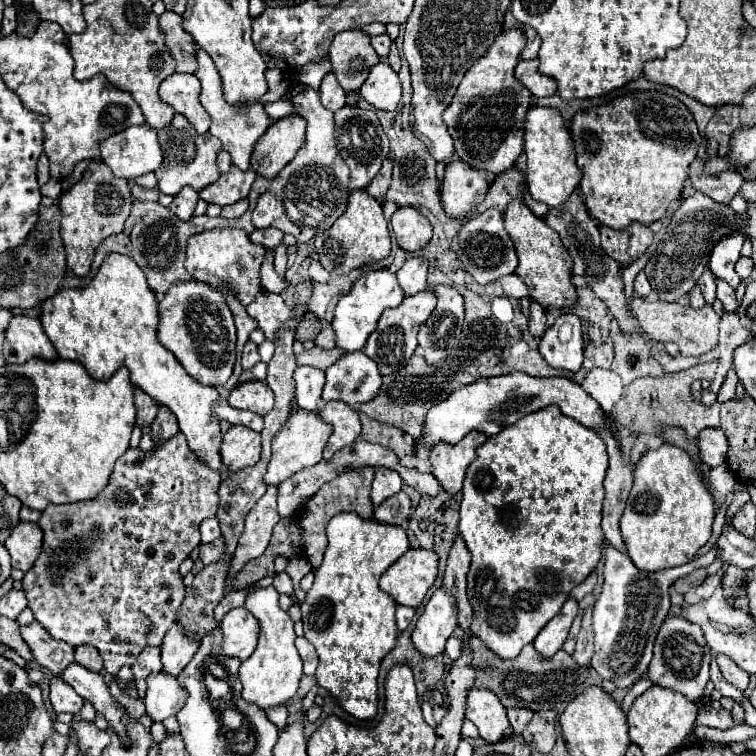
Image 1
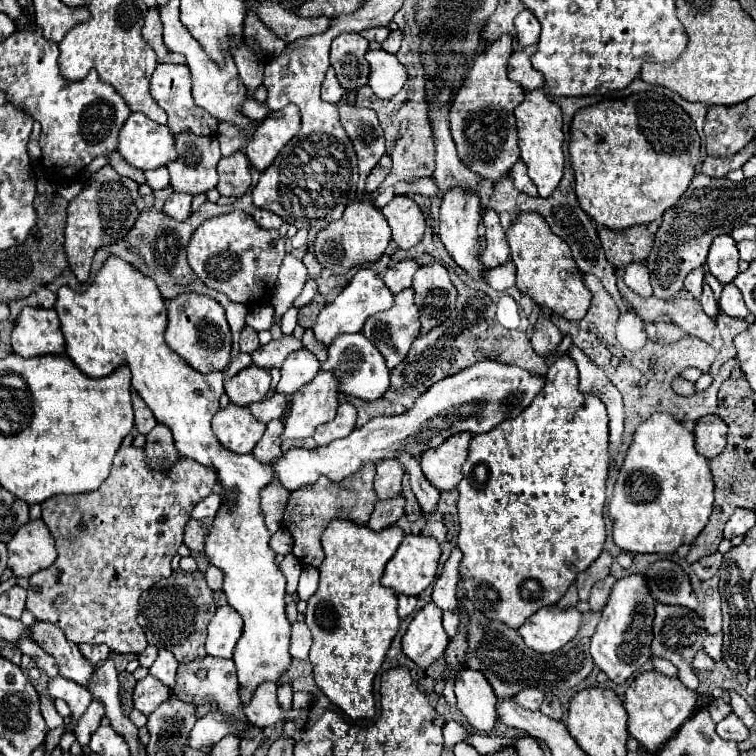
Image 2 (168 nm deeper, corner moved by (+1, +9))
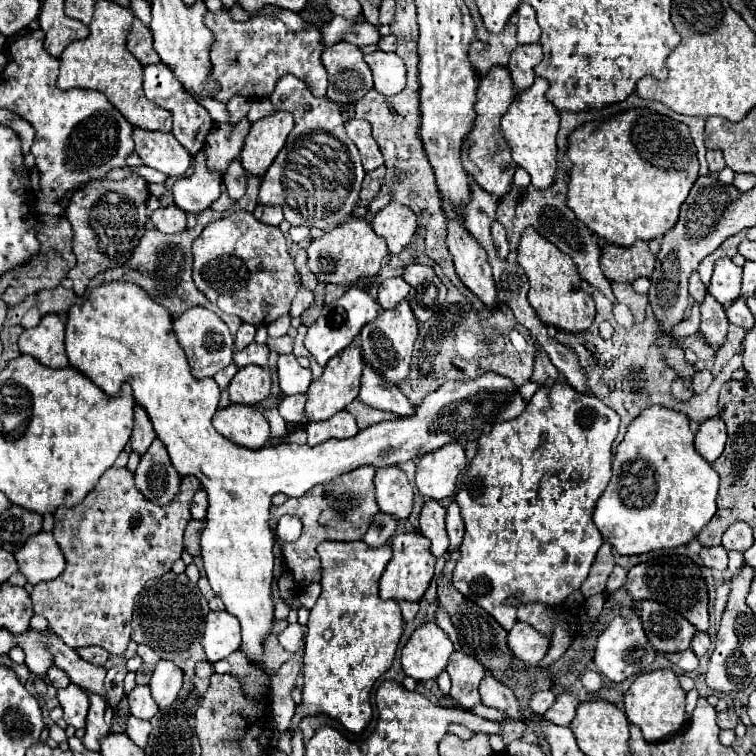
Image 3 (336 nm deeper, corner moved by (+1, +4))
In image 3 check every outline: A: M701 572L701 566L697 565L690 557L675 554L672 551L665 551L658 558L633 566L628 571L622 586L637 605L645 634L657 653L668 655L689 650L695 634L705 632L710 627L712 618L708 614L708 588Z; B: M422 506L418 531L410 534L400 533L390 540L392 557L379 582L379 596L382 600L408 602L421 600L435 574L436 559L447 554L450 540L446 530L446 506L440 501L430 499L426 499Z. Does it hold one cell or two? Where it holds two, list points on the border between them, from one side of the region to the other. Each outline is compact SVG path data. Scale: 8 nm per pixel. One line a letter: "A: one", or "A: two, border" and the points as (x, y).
A: two, border (636, 604), (646, 599), (658, 601), (676, 611), (698, 631)
B: two, border (418, 531), (429, 541), (430, 552), (436, 558)

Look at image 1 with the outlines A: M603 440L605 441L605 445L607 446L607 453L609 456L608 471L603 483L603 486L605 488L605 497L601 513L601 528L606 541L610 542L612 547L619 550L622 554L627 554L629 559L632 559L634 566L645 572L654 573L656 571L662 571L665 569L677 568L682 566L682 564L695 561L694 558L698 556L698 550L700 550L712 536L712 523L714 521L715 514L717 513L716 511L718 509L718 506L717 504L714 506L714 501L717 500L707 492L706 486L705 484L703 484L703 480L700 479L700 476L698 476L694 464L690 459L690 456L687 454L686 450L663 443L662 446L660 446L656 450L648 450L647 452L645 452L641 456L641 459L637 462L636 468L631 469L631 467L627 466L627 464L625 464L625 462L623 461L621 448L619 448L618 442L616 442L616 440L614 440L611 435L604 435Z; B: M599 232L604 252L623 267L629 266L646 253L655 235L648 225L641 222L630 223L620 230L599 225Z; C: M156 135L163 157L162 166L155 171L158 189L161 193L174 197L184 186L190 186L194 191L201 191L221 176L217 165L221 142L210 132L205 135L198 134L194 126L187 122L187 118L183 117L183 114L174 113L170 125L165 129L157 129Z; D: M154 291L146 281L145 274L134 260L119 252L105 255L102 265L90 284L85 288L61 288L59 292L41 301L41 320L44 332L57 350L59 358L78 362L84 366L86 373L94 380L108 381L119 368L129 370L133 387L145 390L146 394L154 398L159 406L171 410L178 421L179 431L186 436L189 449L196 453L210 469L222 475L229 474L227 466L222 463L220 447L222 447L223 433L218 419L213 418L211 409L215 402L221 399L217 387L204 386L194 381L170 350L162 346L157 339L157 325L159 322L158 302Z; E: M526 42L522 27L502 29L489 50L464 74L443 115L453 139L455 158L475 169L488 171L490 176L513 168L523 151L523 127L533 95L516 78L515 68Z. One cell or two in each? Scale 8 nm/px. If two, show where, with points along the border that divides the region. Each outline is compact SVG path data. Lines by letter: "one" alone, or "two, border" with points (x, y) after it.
A: two, border (633, 469), (632, 484), (619, 520), (620, 535), (627, 553)
B: one
C: one
D: one
E: one

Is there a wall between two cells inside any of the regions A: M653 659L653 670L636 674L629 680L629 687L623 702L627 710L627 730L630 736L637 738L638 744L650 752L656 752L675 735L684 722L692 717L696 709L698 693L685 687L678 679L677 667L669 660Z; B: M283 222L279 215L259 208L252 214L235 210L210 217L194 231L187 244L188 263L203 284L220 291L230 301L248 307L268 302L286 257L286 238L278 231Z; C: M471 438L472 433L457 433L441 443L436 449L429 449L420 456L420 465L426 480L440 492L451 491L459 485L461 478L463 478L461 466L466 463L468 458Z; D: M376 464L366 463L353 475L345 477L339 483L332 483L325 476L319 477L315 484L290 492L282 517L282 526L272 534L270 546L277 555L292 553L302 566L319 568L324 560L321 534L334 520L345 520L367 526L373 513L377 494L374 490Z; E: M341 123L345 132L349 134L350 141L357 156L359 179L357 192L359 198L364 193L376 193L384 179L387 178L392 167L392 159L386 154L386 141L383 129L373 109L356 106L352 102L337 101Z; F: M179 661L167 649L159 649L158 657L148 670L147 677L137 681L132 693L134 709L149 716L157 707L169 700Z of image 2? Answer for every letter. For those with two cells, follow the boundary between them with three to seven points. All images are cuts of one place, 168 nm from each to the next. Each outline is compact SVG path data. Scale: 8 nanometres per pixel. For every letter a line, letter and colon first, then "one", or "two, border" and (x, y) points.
A: two, border (653, 670), (665, 674), (677, 677)
B: two, border (252, 214), (252, 218), (259, 225), (264, 228), (275, 228), (277, 230)
C: one
D: two, border (282, 526), (288, 530), (291, 537), (292, 552)
E: two, border (385, 153), (367, 175), (364, 184), (365, 192)
F: two, border (147, 674), (150, 674), (171, 690)

